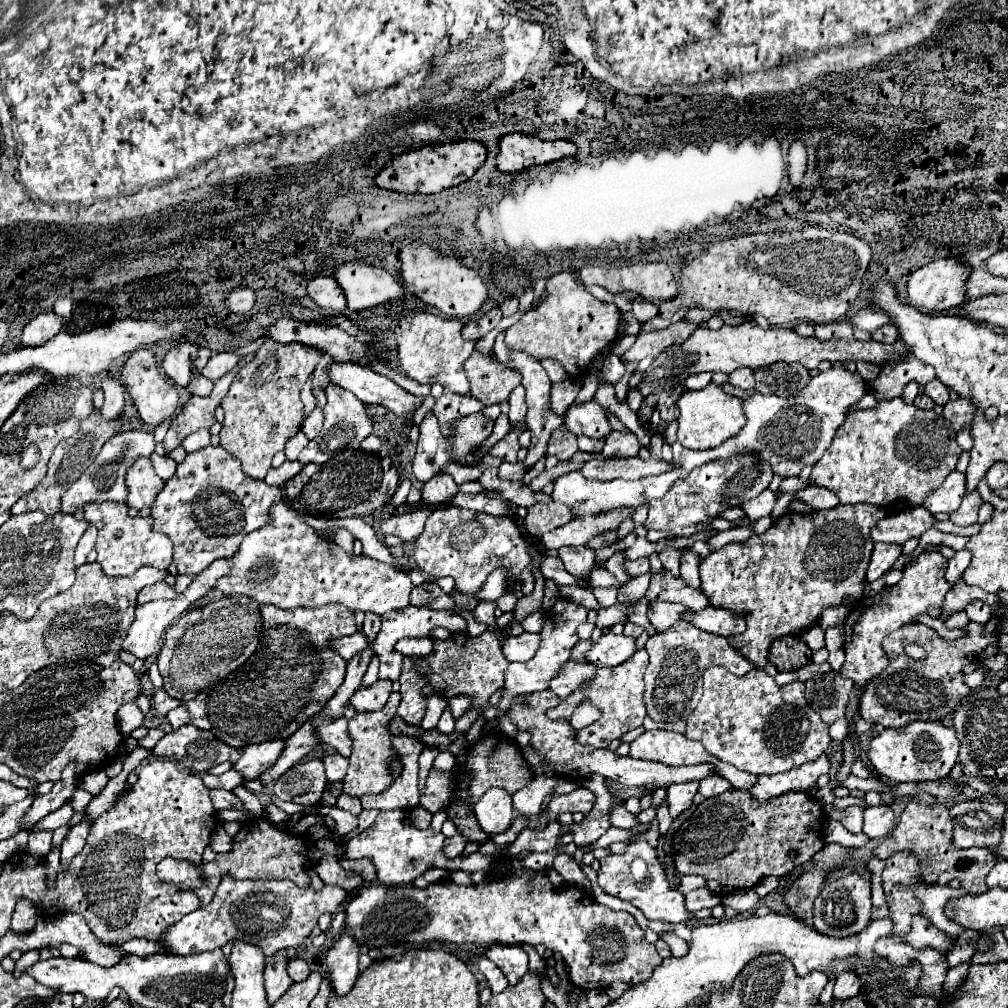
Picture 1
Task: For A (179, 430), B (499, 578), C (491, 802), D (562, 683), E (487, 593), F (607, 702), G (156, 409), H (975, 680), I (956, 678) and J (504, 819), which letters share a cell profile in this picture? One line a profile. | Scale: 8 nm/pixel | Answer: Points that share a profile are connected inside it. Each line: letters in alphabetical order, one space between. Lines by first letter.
A
B E
C J
D
F
G
H
I

